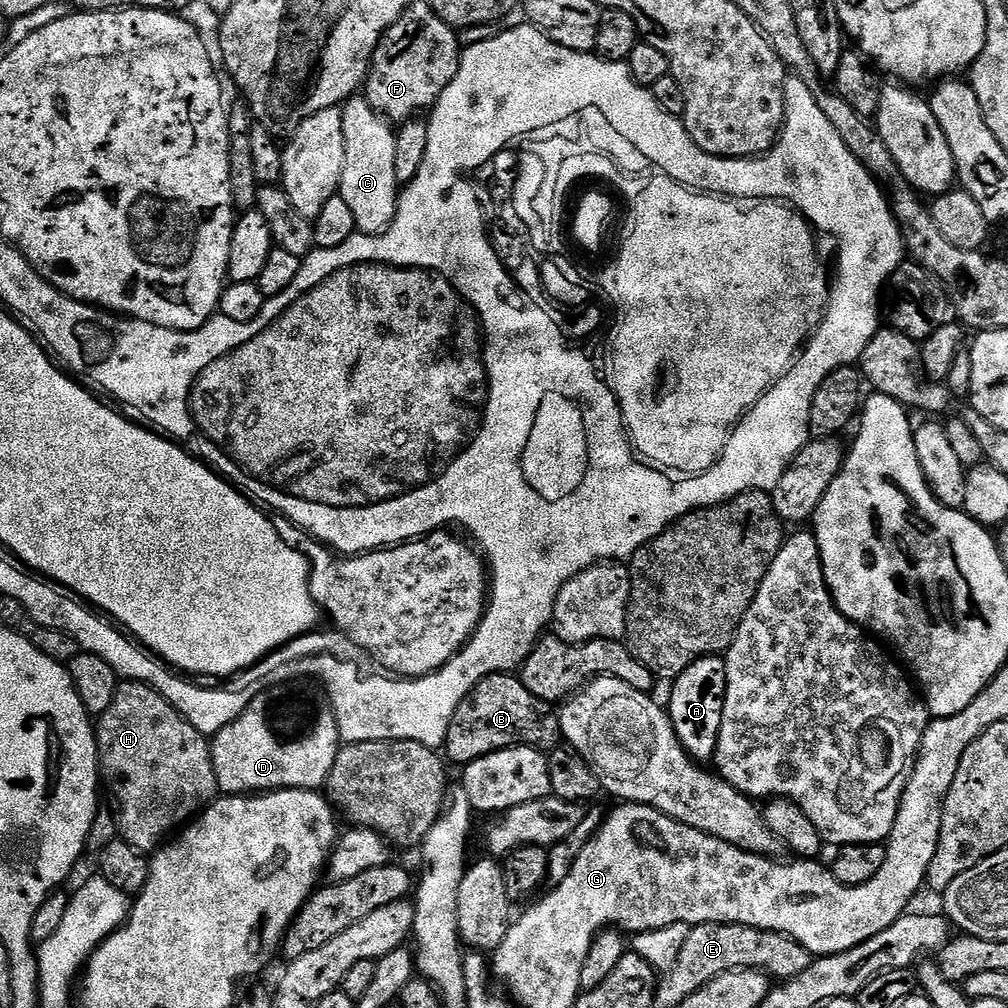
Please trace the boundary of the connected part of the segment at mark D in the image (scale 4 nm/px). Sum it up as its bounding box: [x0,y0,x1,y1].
[210,684,342,796]

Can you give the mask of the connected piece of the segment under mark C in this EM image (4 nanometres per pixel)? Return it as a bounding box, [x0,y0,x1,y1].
[340,98,398,236]

